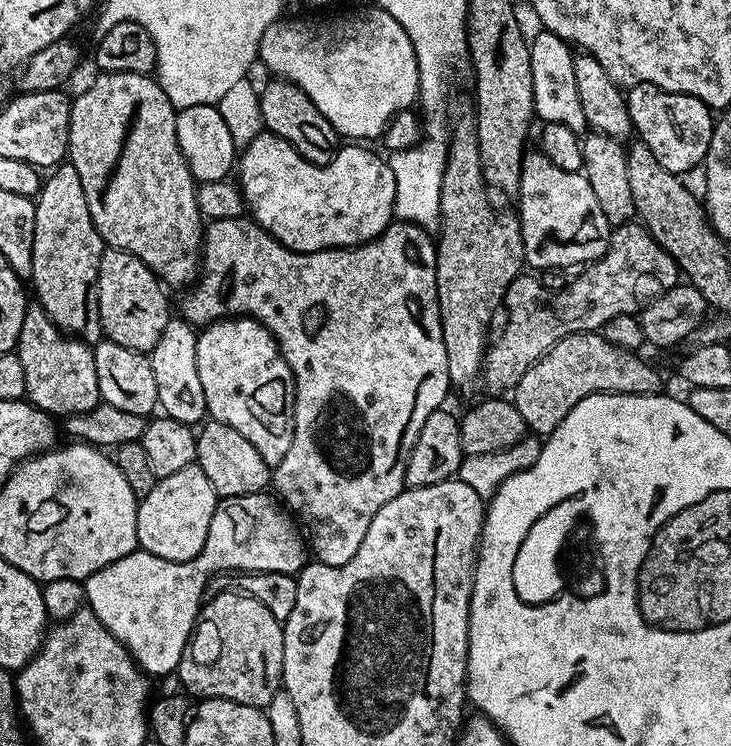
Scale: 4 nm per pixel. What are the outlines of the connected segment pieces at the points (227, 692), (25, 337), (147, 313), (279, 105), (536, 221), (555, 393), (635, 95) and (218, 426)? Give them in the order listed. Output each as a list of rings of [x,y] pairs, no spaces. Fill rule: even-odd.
[[[216,592],[213,597],[213,600],[212,597],[205,599],[200,614],[196,617],[196,627],[192,629],[192,639],[188,641],[180,659],[178,675],[183,691],[196,698],[233,700],[246,706],[267,709],[274,694],[281,691],[284,679],[283,623],[274,618],[274,614],[270,614],[262,602],[249,596]]]
[[[39,302],[29,303],[22,330],[18,334],[18,342],[14,349],[18,362],[22,362],[22,378],[26,378],[24,396],[29,404],[41,408],[53,418],[67,418],[74,414],[92,412],[102,403],[98,390],[98,370],[94,366],[94,348],[74,336],[63,332],[46,314]]]
[[[105,247],[100,259],[100,277],[96,289],[103,335],[118,342],[118,346],[151,353],[158,338],[162,338],[162,330],[166,330],[166,322],[170,319],[168,300],[164,297],[165,289],[156,275],[138,258],[134,258],[134,254]]]
[[[272,78],[269,81],[265,88],[259,89],[260,109],[265,129],[278,138],[290,142],[290,146],[294,146],[294,150],[298,150],[302,158],[315,164],[331,162],[342,147],[340,133],[334,130],[334,126],[330,126],[330,122],[326,122],[322,110],[314,106],[312,99],[297,84],[279,78]]]
[[[539,150],[525,151],[520,175],[520,191],[518,193],[518,215],[520,217],[520,233],[524,243],[524,262],[532,268],[572,268],[575,264],[587,266],[596,263],[606,253],[614,231],[608,223],[606,214],[602,214],[602,206],[583,171],[571,172],[558,170]]]
[[[599,331],[595,332],[575,332],[566,338],[562,338],[526,374],[522,374],[522,382],[514,390],[514,403],[518,414],[522,414],[524,421],[528,423],[528,432],[541,438],[551,437],[552,431],[590,394],[599,392],[621,392],[631,396],[655,396],[661,391],[660,372],[648,360],[640,357],[639,351],[614,346],[614,342],[606,342],[606,338]]]
[[[636,84],[627,89],[626,99],[639,143],[650,146],[650,154],[654,154],[666,170],[685,174],[691,168],[699,169],[703,165],[712,137],[713,109],[690,94],[667,92],[653,84]]]
[[[209,419],[196,432],[196,465],[202,474],[206,474],[206,478],[210,478],[210,486],[214,486],[220,498],[264,492],[272,479],[272,468],[264,461],[262,454],[254,450],[254,445],[243,434],[238,434],[234,426],[226,426],[213,419]]]

